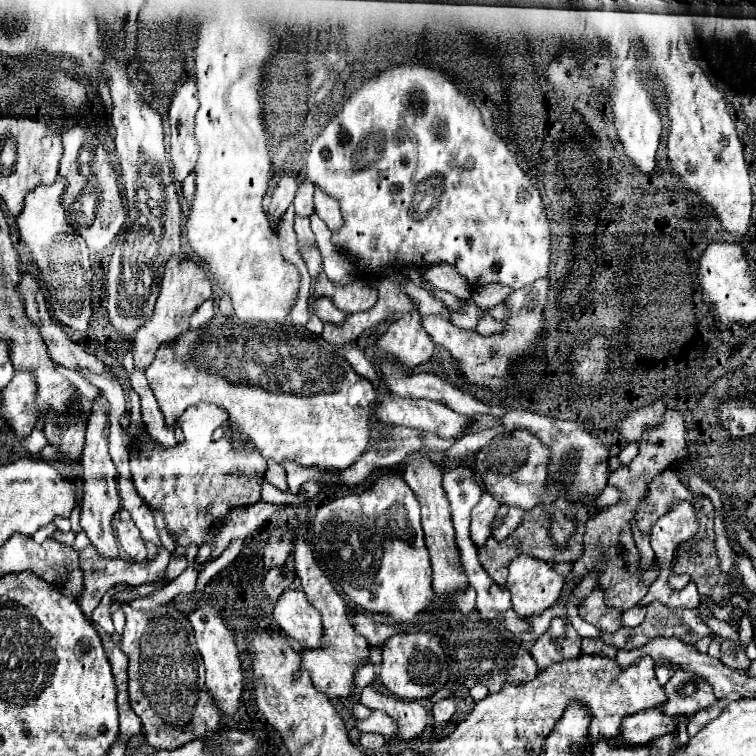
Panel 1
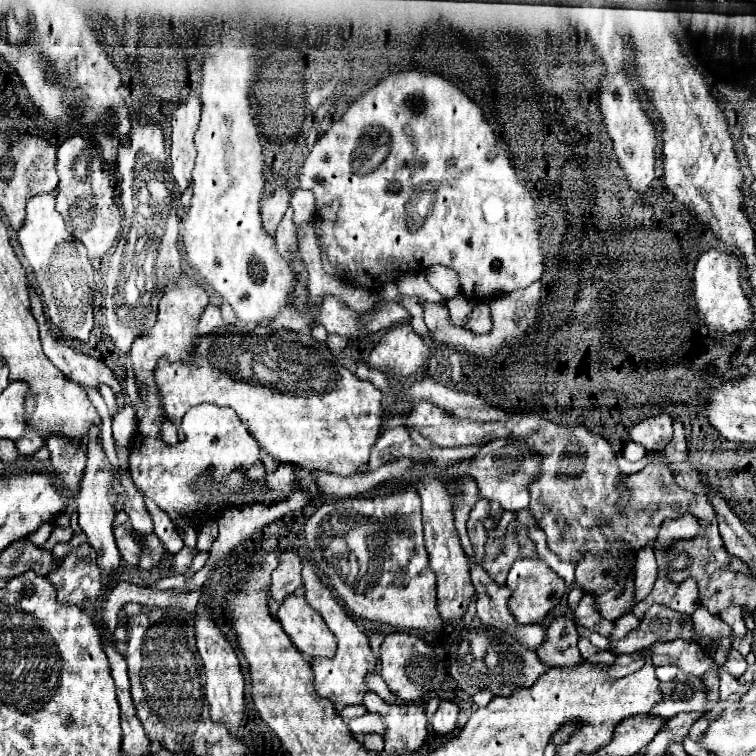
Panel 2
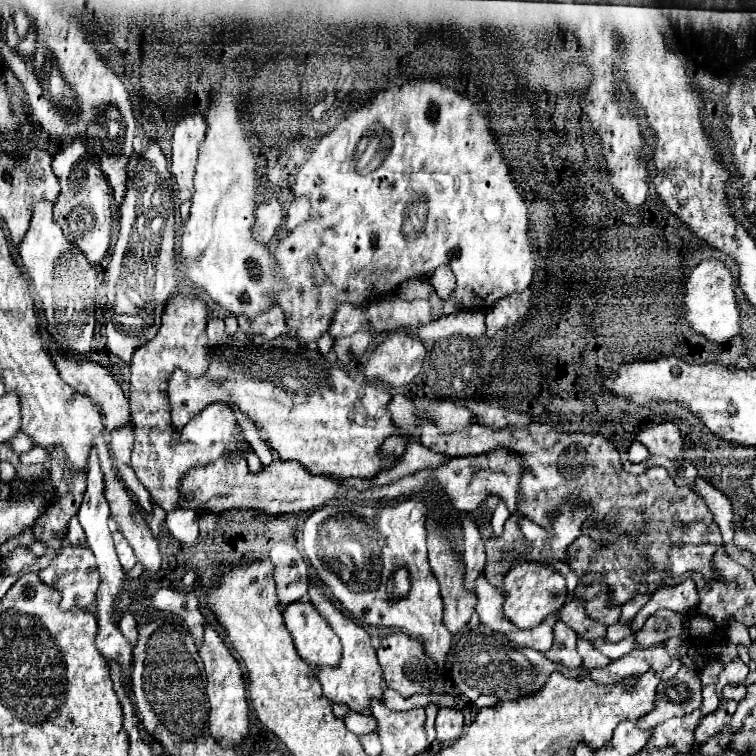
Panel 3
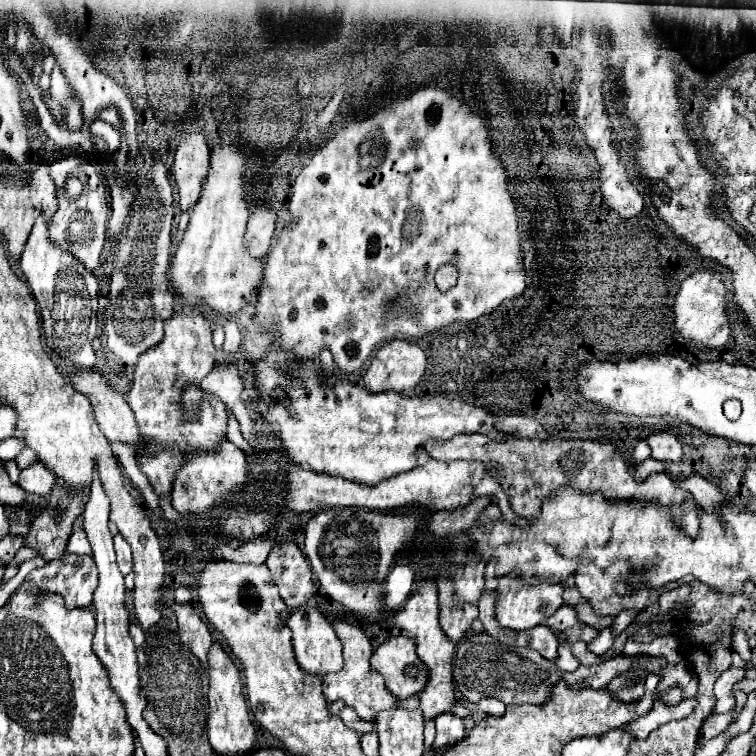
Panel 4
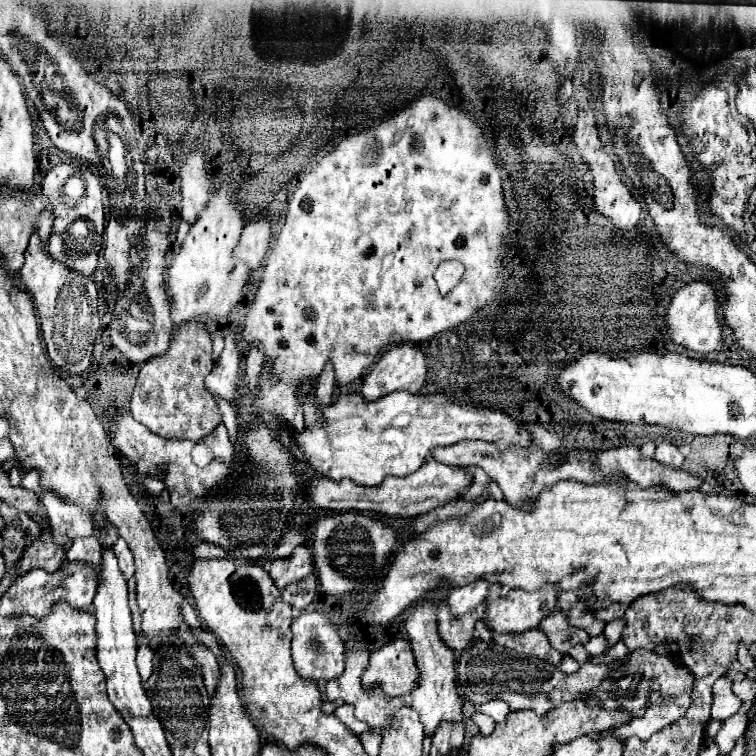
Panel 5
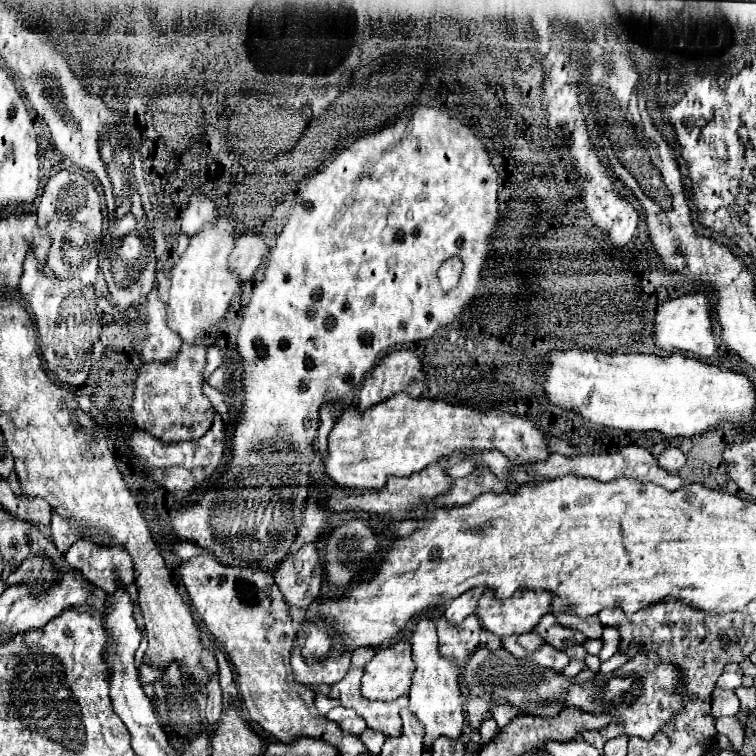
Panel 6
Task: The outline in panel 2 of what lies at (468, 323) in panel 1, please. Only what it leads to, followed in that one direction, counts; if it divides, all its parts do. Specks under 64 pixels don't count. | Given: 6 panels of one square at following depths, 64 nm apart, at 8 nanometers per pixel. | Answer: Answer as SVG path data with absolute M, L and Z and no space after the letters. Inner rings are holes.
M458 294L448 301L448 311L452 323L455 326L463 327L466 316L470 314L474 301L467 300L463 294Z

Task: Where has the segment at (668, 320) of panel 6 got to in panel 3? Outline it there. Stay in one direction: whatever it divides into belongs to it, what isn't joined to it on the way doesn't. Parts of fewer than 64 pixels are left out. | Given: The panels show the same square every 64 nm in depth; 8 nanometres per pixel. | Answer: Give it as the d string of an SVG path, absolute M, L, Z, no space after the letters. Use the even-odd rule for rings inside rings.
M716 258L702 260L696 268L692 268L690 276L686 278L686 292L682 300L684 308L684 320L686 324L702 334L706 340L714 344L724 344L740 330L740 310L736 304L734 294L734 276L730 274L730 268Z

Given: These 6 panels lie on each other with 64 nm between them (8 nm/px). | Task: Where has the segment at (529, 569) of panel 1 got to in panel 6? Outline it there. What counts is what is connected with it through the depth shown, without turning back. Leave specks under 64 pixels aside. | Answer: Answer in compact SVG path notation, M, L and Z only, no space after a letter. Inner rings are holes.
M516 590L506 600L496 600L492 592L484 592L476 606L482 628L502 636L532 632L550 608L552 594L542 590Z

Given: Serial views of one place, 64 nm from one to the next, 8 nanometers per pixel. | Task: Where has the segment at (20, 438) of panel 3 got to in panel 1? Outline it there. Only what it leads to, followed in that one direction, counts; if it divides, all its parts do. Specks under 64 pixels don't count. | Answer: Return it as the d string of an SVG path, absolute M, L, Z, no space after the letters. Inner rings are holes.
M34 428L30 436L26 436L22 442L22 448L26 448L30 454L38 454L46 446L46 436L40 428Z

